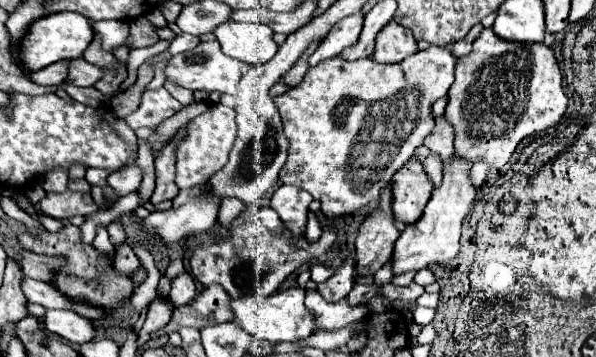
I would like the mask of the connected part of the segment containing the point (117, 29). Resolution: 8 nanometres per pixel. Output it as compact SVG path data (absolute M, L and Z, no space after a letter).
M102 20L92 24L100 36L102 36L102 46L104 50L112 50L114 46L122 46L128 38L128 22L126 20Z

